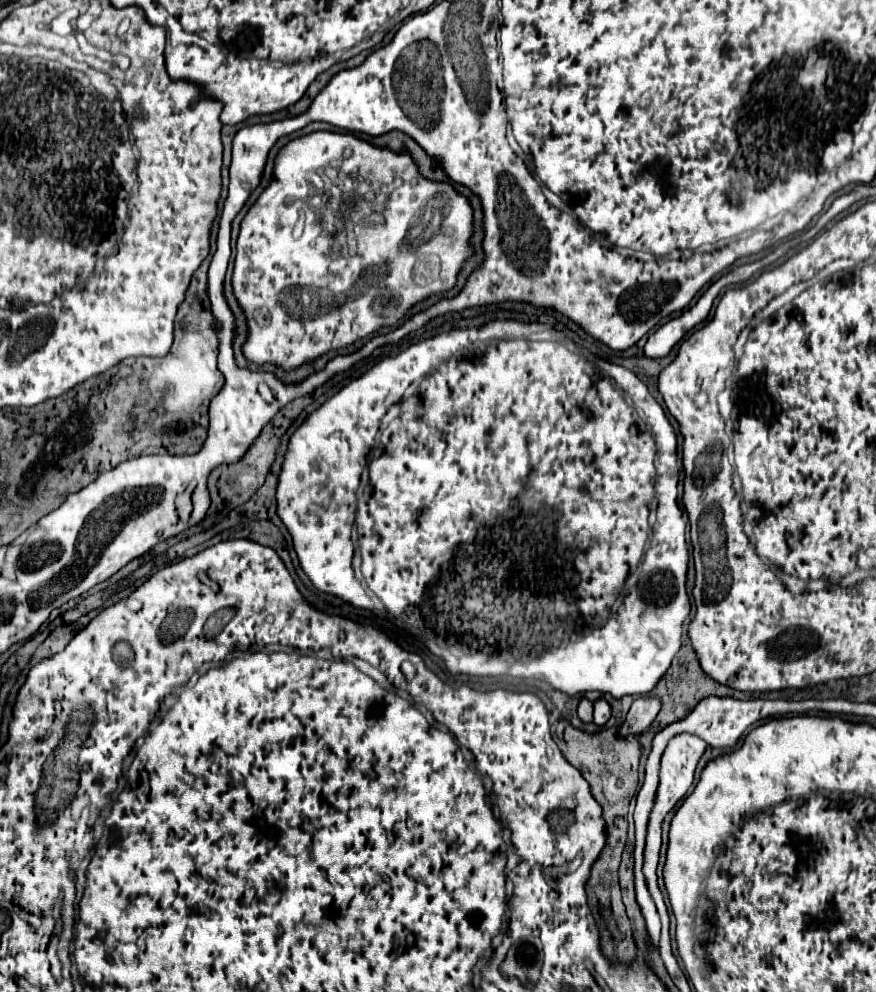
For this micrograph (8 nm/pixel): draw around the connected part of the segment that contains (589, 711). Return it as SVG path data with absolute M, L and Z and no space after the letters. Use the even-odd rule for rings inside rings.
M581 698L577 714L579 714L579 720L581 720L583 724L591 724L591 722L593 722L593 704L591 704L587 698Z

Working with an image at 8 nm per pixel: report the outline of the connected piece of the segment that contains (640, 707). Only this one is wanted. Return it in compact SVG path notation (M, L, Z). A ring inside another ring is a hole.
M643 696L643 698L637 698L625 718L625 722L621 724L621 736L623 738L631 738L631 736L639 736L643 734L651 722L655 720L657 712L661 710L661 704L659 704L659 698L657 696Z

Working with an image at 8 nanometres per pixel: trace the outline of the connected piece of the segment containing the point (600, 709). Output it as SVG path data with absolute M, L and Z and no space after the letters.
M597 700L595 702L595 724L597 726L605 726L607 720L609 720L609 716L611 716L609 704L605 700Z

